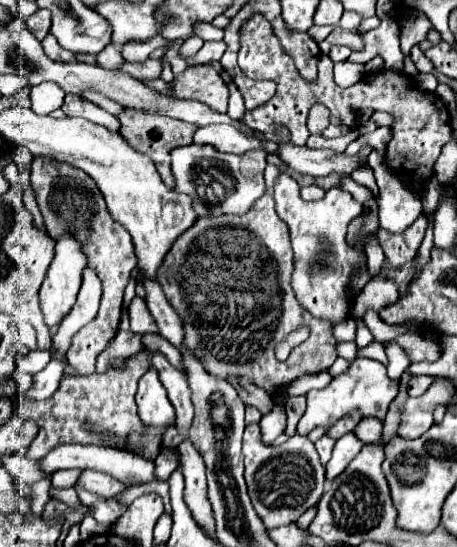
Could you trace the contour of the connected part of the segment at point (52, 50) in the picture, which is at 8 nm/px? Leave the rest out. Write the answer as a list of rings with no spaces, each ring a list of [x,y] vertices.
[[[48,34],[48,36],[42,40],[42,46],[44,46],[46,56],[52,58],[52,60],[64,60],[64,62],[74,60],[74,54],[72,54],[70,50],[64,50],[64,48],[56,42],[56,38],[54,38],[52,34]]]

